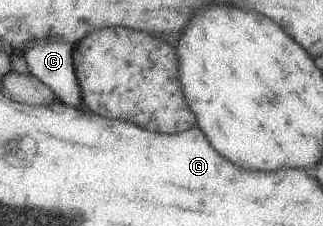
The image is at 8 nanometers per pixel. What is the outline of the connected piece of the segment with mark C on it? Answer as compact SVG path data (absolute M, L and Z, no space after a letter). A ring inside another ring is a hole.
M45 38L26 49L23 58L29 73L51 87L58 101L78 107L83 97L74 67L74 48L68 41Z

